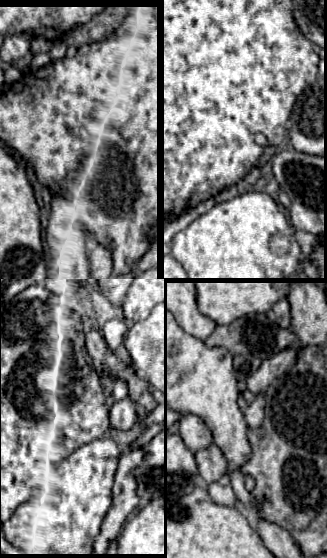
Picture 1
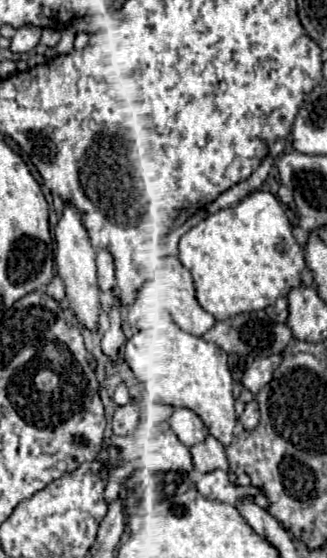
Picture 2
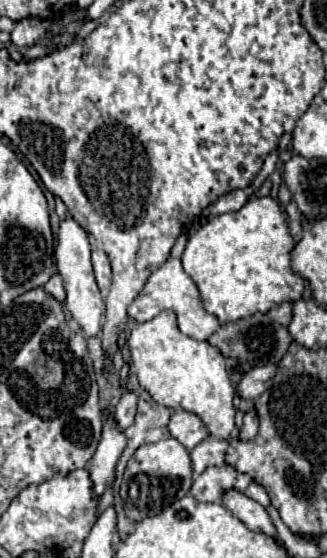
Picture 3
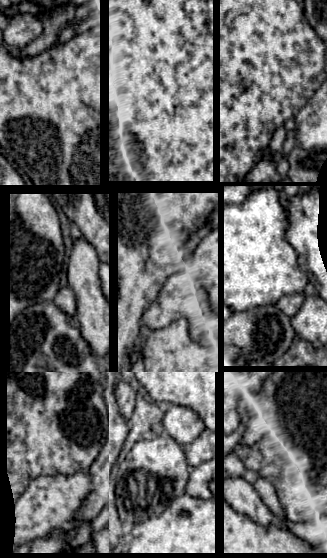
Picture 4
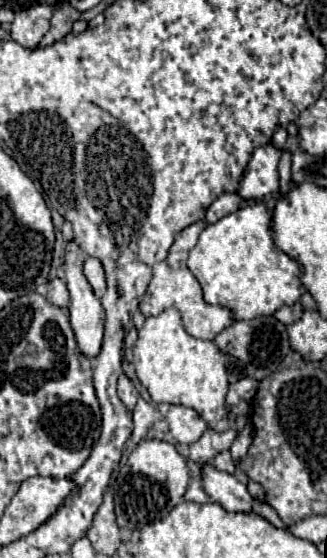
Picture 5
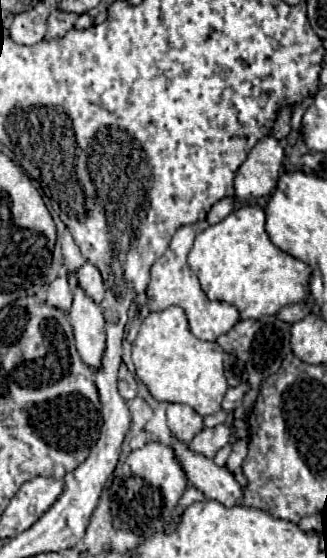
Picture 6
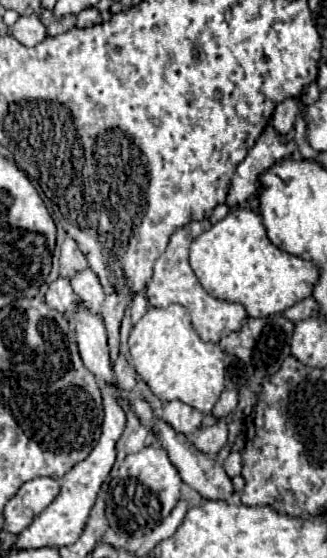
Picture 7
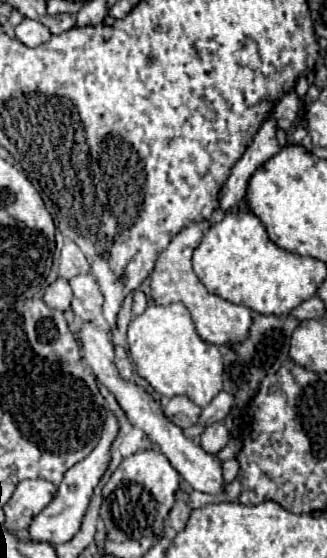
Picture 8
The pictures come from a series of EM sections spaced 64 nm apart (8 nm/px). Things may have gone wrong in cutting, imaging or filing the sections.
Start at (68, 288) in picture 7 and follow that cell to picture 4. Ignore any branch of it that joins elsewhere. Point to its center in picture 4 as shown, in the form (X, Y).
(65, 300)

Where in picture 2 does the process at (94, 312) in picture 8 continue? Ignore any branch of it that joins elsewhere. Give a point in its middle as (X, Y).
(105, 262)

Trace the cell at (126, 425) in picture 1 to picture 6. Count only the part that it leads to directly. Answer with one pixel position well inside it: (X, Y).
(127, 385)

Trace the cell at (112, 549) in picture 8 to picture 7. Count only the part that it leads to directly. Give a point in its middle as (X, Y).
(168, 527)

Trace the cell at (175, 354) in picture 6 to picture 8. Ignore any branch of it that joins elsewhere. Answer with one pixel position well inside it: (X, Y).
(164, 341)

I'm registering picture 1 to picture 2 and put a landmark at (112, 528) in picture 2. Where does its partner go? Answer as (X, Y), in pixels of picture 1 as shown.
(113, 515)

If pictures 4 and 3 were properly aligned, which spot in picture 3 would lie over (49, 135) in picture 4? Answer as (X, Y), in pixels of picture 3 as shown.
(57, 133)

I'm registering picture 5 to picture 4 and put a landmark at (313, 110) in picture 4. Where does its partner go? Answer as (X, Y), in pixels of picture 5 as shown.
(313, 118)

